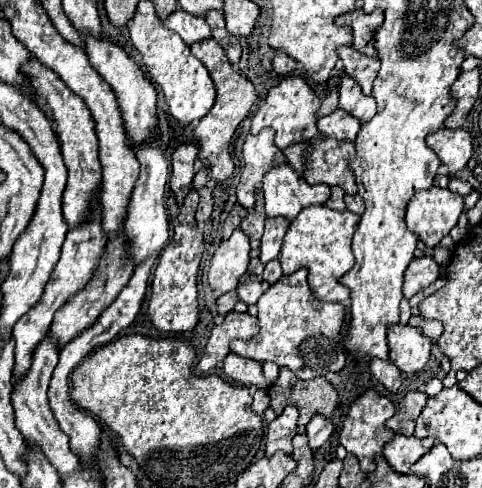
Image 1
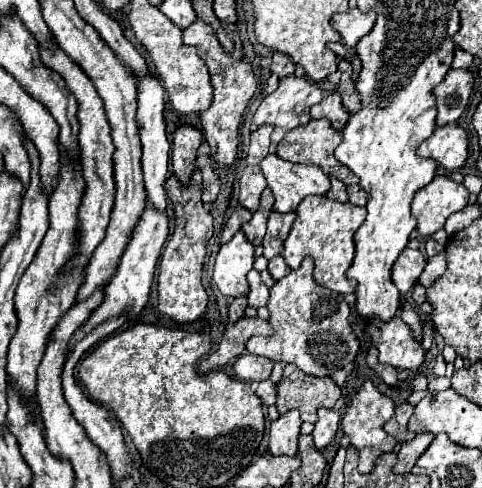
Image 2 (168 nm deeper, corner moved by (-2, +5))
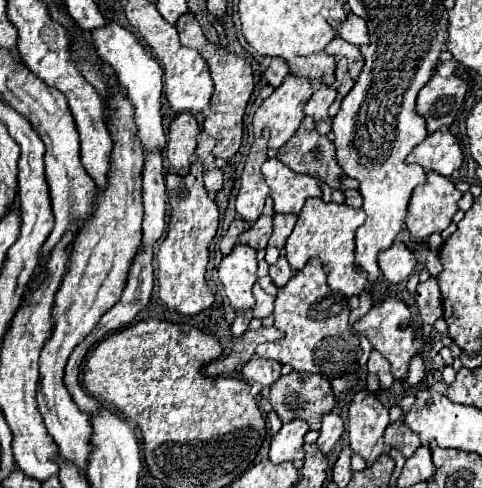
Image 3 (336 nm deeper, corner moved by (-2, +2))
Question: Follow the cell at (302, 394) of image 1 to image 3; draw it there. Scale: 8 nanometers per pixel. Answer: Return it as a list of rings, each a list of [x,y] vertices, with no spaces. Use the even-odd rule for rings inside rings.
[[[290,372],[286,376],[280,376],[278,382],[274,382],[270,388],[270,402],[282,422],[300,418],[300,420],[308,422],[310,430],[318,430],[320,416],[332,412],[332,408],[336,404],[330,382],[326,378],[322,378],[320,374],[310,374],[310,372]]]

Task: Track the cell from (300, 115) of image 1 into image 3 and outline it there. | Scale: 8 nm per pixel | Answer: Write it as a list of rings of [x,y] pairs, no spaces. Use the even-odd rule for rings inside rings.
[[[286,76],[284,82],[268,96],[254,114],[254,136],[258,138],[262,128],[270,128],[270,148],[280,148],[298,130],[304,118],[304,104],[312,96],[308,80],[298,76]]]

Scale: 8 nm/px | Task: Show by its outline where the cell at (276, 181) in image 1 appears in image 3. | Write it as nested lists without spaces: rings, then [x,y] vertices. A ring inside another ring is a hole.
[[[268,158],[262,164],[262,174],[270,186],[274,210],[282,214],[298,214],[310,196],[322,196],[320,180],[310,174],[296,174],[278,158]]]

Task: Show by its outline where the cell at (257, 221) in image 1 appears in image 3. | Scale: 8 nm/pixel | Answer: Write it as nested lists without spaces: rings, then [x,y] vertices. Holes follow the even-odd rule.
[[[268,196],[266,198],[266,206],[262,210],[262,216],[250,226],[250,230],[246,230],[244,234],[240,234],[238,242],[240,244],[246,244],[246,246],[252,246],[254,250],[260,250],[260,248],[266,248],[268,244],[268,238],[272,234],[272,218],[274,218],[274,202],[272,198]]]

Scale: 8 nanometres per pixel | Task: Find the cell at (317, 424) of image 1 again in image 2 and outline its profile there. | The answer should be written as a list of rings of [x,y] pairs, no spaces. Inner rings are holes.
[[[318,409],[318,423],[312,433],[318,449],[326,447],[336,437],[338,423],[340,423],[340,413],[336,409]]]

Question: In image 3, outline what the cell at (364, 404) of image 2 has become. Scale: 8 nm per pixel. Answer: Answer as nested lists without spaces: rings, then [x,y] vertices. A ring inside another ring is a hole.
[[[360,390],[348,410],[348,440],[354,454],[366,460],[366,466],[384,454],[382,434],[390,424],[388,408],[368,390]]]

